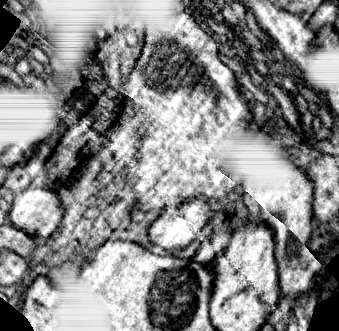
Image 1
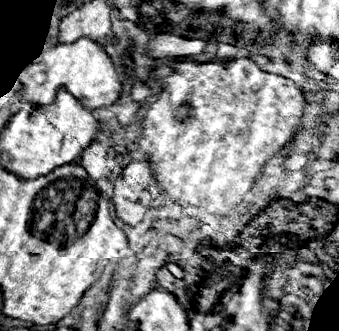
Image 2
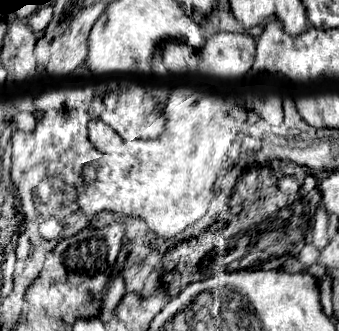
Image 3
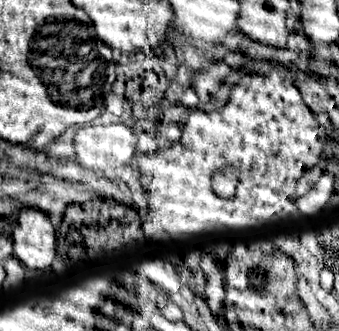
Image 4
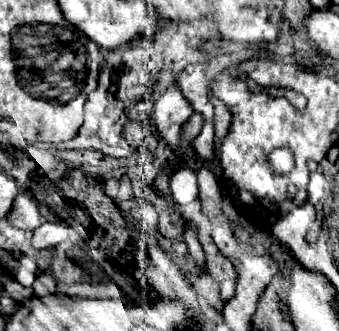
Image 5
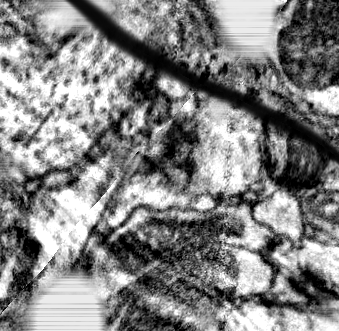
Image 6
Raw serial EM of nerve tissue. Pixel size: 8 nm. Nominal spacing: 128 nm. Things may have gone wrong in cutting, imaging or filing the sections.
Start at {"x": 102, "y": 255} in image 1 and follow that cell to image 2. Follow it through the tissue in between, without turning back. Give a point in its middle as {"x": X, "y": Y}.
{"x": 61, "y": 233}

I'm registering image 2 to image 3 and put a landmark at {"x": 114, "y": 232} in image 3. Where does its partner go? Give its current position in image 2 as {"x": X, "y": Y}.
{"x": 305, "y": 138}

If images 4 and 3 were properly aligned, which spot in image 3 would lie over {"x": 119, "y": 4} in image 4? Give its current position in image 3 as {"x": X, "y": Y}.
{"x": 217, "y": 63}

